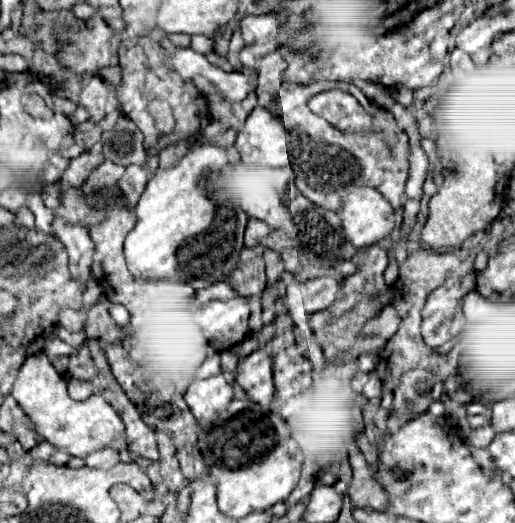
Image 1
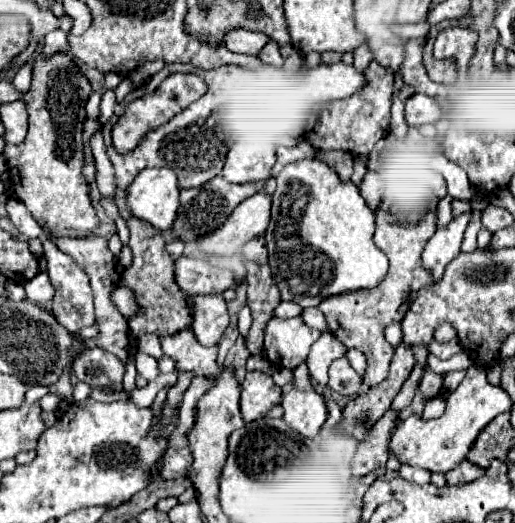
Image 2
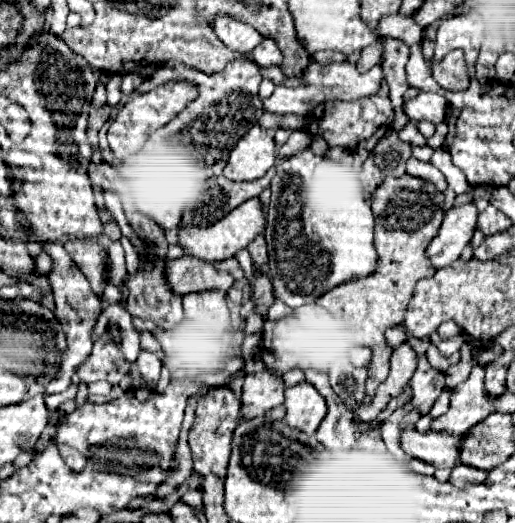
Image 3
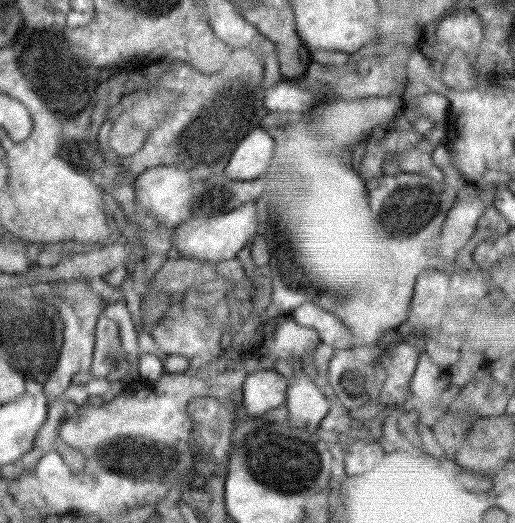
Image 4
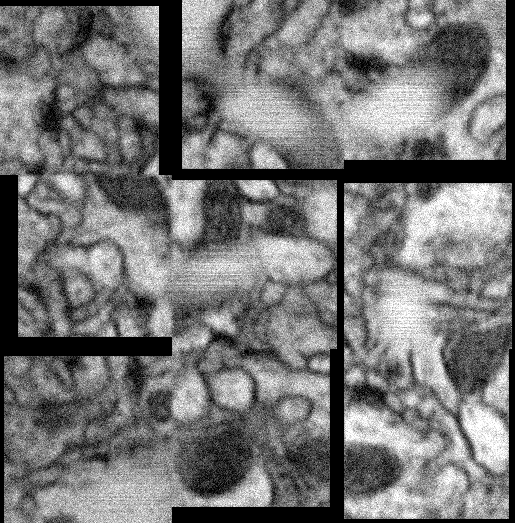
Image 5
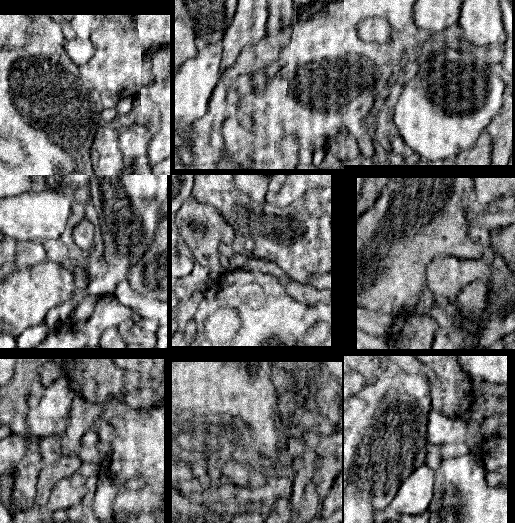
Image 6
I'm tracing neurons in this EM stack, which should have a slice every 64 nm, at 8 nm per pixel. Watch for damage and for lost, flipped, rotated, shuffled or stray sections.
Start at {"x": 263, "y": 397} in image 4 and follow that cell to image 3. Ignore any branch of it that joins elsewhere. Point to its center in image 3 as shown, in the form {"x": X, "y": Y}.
{"x": 262, "y": 391}

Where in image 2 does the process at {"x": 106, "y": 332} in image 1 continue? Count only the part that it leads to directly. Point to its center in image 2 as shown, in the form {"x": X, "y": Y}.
{"x": 478, "y": 291}

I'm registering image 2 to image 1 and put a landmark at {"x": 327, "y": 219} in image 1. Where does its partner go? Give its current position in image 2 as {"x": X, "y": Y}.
{"x": 189, "y": 202}

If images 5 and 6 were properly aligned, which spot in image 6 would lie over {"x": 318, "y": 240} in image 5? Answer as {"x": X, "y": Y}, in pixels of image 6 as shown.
{"x": 10, "y": 197}

